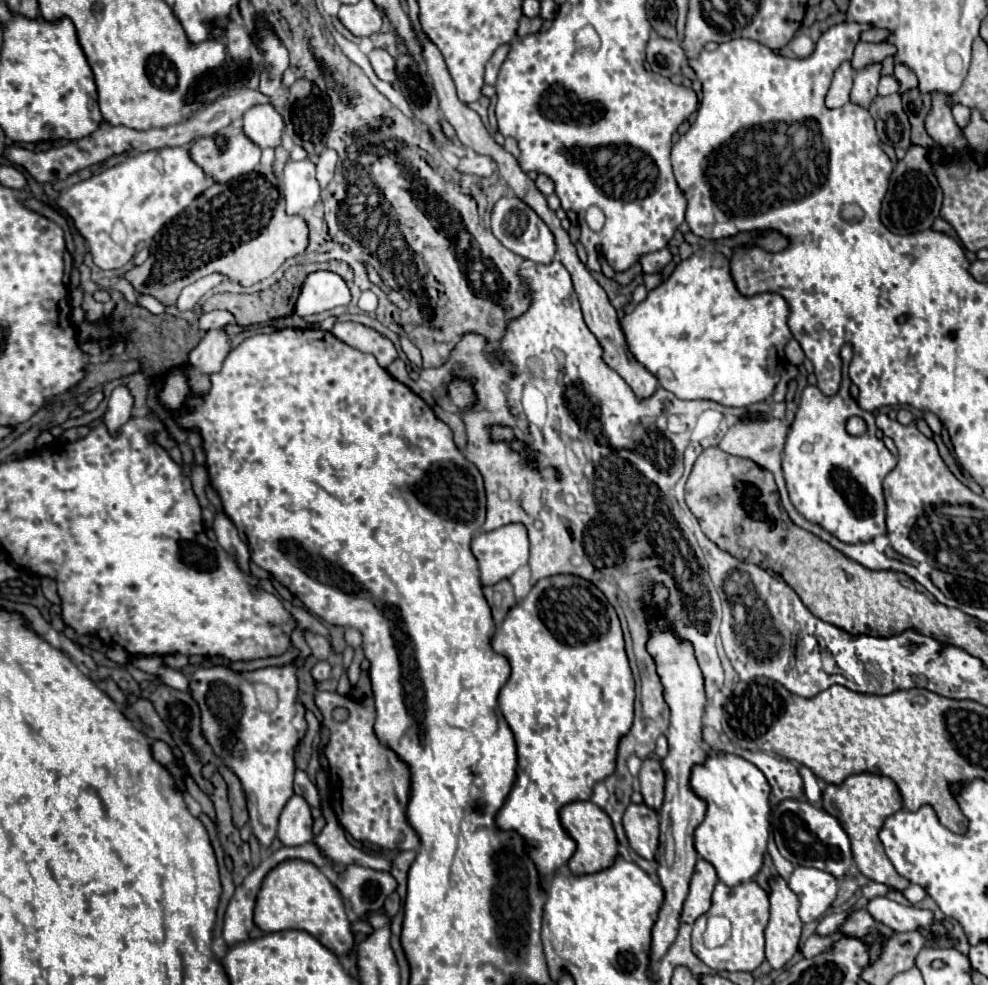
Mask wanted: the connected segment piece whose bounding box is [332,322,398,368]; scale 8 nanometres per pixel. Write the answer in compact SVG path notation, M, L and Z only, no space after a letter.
M338 322L332 328L332 334L356 350L376 356L376 360L382 368L386 368L388 364L392 364L398 358L394 344L368 326L362 326L356 322Z

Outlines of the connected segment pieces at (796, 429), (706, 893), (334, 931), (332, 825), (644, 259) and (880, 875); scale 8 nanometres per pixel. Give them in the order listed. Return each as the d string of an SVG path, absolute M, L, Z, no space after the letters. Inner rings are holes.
M845 344L840 350L842 358L842 386L836 396L824 396L816 386L806 386L802 392L802 400L796 412L796 418L790 426L784 456L782 456L782 470L786 478L786 488L790 494L790 502L794 508L810 522L820 524L832 536L846 544L860 544L870 542L880 534L886 534L886 500L882 490L884 476L896 466L896 456L884 446L882 440L876 438L876 424L870 412L864 412L857 401L850 396L852 381L848 375L848 366L853 357L850 344ZM848 414L858 414L866 420L868 430L862 436L850 436L846 432Z
M698 860L696 868L694 868L694 876L690 880L690 892L688 898L684 902L684 910L682 910L682 922L686 924L694 924L694 920L702 914L708 912L710 908L710 900L712 900L712 892L714 886L718 884L718 876L716 876L716 868L712 868L712 864L708 864L706 860Z
M284 860L266 874L256 898L254 922L266 934L282 930L304 930L338 956L348 954L354 946L340 892L314 864L302 860Z
M326 802L322 804L322 814L324 814L326 826L322 828L322 832L318 836L314 836L312 842L320 848L320 852L330 862L358 864L358 866L368 866L368 868L374 868L374 870L390 870L390 862L384 860L383 856L358 850L346 840L338 818Z
M662 248L662 250L656 250L656 252L650 252L650 254L644 254L640 256L640 264L642 264L642 270L644 272L660 272L668 262L672 260L672 254L668 248Z
M864 772L864 774L848 776L840 786L838 784L826 784L826 788L822 792L822 808L828 814L832 814L834 818L838 818L838 822L846 830L846 834L850 838L850 844L852 844L854 862L866 878L870 878L874 882L880 882L880 884L886 884L894 890L904 890L904 888L910 886L910 882L894 870L892 862L884 854L882 842L878 838L878 830L882 828L882 822L890 814L894 814L902 808L900 792L890 778Z

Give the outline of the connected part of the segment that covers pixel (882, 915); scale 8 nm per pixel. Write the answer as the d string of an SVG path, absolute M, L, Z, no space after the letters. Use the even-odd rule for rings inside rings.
M884 896L870 900L866 910L876 922L890 926L894 932L914 932L914 930L932 932L934 926L934 914L930 910L922 910L916 906L900 906Z

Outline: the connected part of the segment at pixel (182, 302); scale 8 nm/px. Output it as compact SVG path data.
M210 274L210 276L206 276L206 278L200 278L198 282L186 286L186 288L182 290L178 302L176 302L178 310L180 310L180 312L194 310L194 306L198 304L198 300L204 298L204 294L210 292L210 290L212 290L216 284L220 284L220 282L224 282L224 278L222 278L220 274Z

